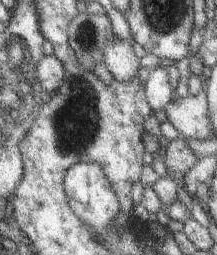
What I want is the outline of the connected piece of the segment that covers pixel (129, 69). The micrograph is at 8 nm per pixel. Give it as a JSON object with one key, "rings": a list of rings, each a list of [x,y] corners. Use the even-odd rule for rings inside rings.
{"rings":[[[113,37],[111,44],[101,50],[102,63],[117,82],[129,82],[129,78],[137,76],[137,70],[141,68],[139,57],[133,54],[131,45],[132,42]]]}

